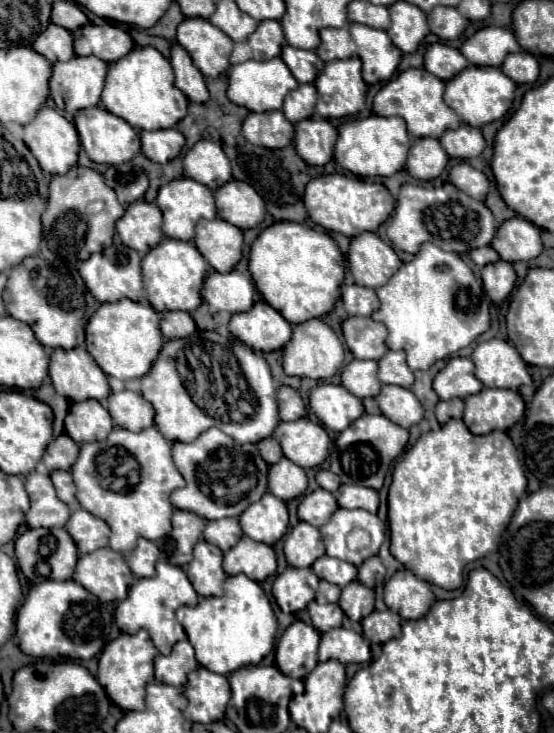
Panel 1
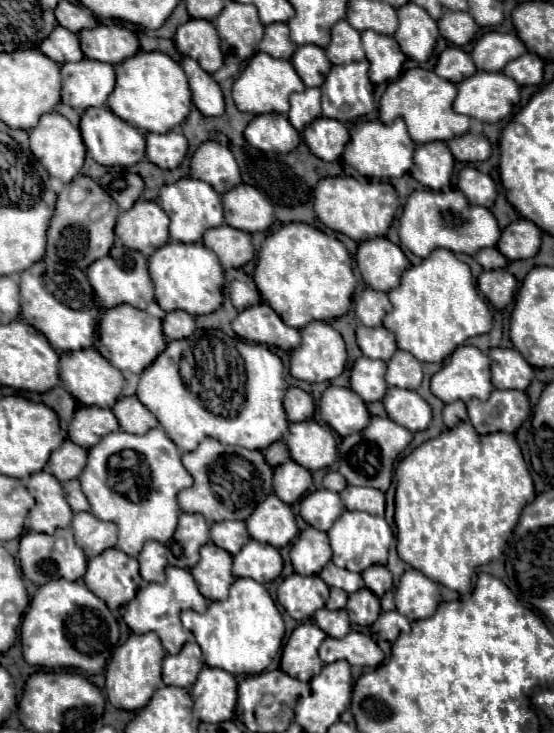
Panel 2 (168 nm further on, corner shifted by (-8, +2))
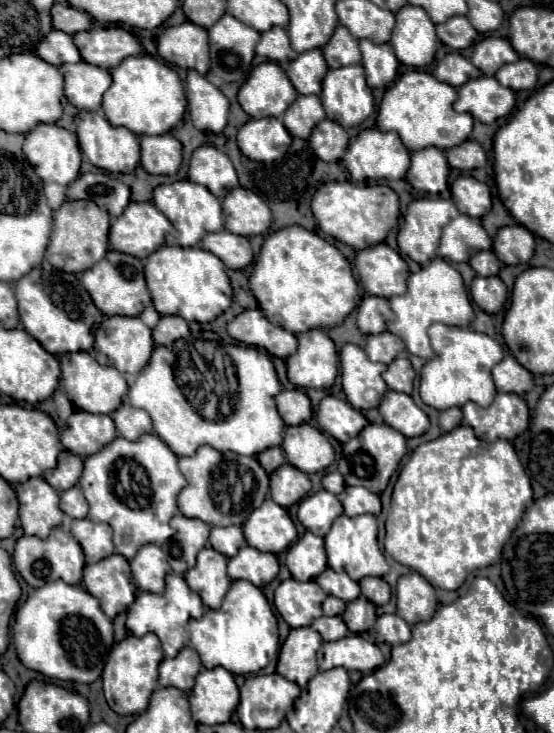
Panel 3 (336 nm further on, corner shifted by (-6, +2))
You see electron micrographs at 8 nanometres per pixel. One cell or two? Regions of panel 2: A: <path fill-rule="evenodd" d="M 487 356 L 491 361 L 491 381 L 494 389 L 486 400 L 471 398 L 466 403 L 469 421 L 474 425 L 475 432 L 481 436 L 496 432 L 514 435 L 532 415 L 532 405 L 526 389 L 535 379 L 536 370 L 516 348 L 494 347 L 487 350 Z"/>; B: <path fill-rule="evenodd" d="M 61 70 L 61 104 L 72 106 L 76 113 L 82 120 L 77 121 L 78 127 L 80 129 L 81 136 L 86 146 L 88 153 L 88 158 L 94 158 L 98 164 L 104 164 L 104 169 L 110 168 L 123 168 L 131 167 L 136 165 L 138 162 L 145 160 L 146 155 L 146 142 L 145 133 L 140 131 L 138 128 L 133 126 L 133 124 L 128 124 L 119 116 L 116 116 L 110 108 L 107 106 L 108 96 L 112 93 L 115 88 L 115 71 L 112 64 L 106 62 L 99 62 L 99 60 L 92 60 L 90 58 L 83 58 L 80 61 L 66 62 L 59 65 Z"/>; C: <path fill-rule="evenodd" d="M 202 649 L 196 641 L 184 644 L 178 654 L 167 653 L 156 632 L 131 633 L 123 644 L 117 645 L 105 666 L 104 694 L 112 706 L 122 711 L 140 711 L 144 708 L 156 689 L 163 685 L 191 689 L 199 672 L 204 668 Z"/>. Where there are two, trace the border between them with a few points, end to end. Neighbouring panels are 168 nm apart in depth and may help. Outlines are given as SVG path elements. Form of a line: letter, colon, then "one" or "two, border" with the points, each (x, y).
A: two, border (494, 388), (515, 388), (525, 391)
B: two, border (106, 105), (88, 107), (79, 114)
C: two, border (166, 652), (161, 662), (161, 679), (163, 684)

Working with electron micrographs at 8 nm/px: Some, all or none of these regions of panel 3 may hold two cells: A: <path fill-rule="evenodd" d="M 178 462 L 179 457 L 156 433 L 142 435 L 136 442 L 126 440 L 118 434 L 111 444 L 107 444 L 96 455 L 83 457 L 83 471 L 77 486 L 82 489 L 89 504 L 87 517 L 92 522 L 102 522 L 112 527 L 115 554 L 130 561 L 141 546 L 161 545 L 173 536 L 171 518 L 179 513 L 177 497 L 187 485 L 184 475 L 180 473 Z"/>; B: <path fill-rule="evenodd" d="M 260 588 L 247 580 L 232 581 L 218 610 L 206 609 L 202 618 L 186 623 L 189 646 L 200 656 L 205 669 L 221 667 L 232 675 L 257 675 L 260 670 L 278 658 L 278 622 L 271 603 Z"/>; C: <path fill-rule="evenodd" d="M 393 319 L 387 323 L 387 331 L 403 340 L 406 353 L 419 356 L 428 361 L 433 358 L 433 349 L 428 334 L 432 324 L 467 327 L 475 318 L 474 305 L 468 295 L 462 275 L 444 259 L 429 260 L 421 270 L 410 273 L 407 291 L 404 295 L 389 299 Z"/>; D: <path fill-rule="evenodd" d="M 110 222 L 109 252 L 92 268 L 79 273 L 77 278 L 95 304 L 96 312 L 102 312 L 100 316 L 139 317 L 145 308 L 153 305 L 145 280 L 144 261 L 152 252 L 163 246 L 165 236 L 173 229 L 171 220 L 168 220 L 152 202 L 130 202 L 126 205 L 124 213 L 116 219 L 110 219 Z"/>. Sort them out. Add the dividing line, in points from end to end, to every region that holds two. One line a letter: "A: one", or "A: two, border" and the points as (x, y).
A: one
B: one
C: one
D: two, border (110, 249), (133, 255), (143, 262)

